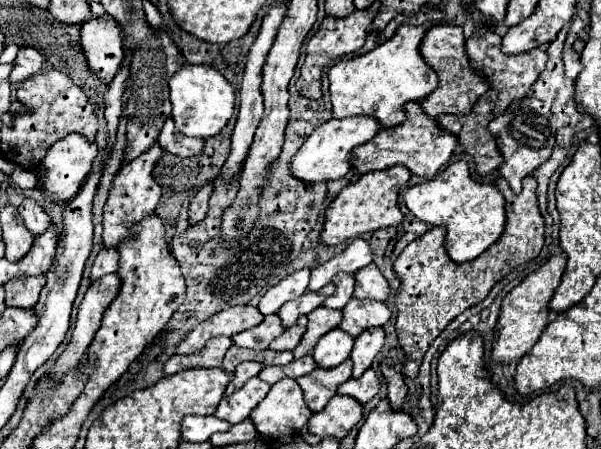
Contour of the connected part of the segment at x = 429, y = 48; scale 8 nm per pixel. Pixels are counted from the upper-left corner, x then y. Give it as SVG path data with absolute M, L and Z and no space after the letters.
M452 24L432 26L430 30L426 30L420 42L420 54L424 62L428 62L428 66L438 74L438 88L420 102L422 112L426 112L430 118L438 118L442 114L464 116L472 110L474 100L490 90L488 80L478 76L474 70L470 70L470 60L466 58L466 52L464 52L464 42L466 40L464 40L462 28Z

